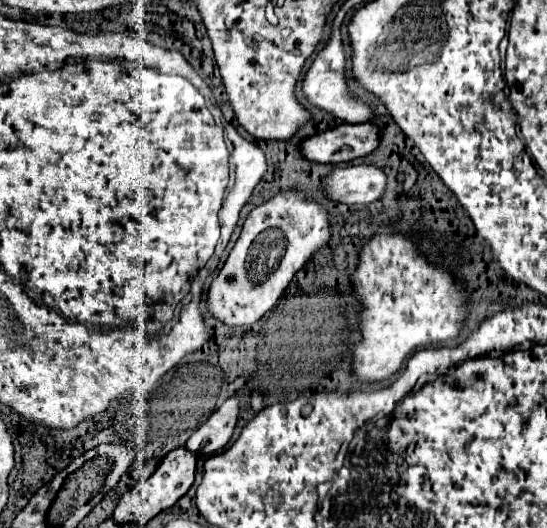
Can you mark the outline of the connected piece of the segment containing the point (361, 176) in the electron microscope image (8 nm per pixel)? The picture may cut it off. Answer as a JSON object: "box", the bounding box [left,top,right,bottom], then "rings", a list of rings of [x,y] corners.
{"box":[326,165,386,205],"rings":[[[374,165],[332,169],[332,173],[326,177],[326,191],[332,201],[368,205],[382,199],[386,191],[386,173]]]}

